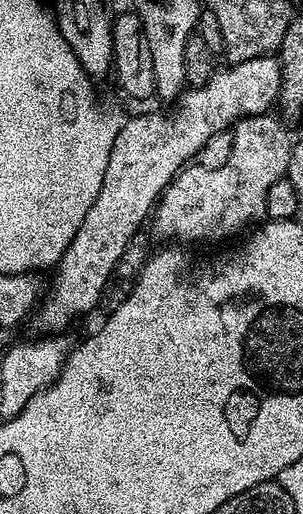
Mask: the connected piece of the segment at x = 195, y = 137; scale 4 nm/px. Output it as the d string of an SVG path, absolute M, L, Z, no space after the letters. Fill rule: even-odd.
M266 54L247 58L238 64L229 64L225 69L214 71L213 77L203 86L190 87L181 93L172 105L173 112L145 112L142 116L133 116L126 124L122 123L117 130L117 137L111 146L111 158L107 162L107 170L103 174L103 186L99 186L99 198L91 202L91 210L87 210L87 218L83 218L83 226L79 226L79 234L71 238L71 246L55 265L57 277L53 280L53 289L48 289L47 299L36 309L37 324L45 334L61 334L72 320L85 316L98 303L102 303L105 287L119 262L123 258L123 250L134 243L141 223L150 219L168 186L182 168L196 157L197 151L211 138L211 134L219 134L232 129L237 121L247 116L263 116L270 111L269 107L277 104L277 95L281 89L281 63L276 55Z

